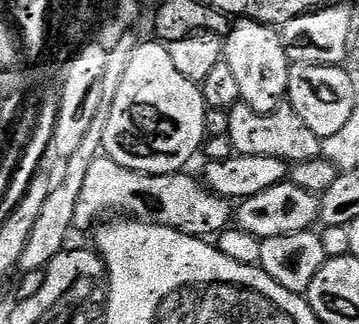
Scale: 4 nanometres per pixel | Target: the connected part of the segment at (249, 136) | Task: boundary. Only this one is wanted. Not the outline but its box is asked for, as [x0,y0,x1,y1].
[227,103,321,163]

